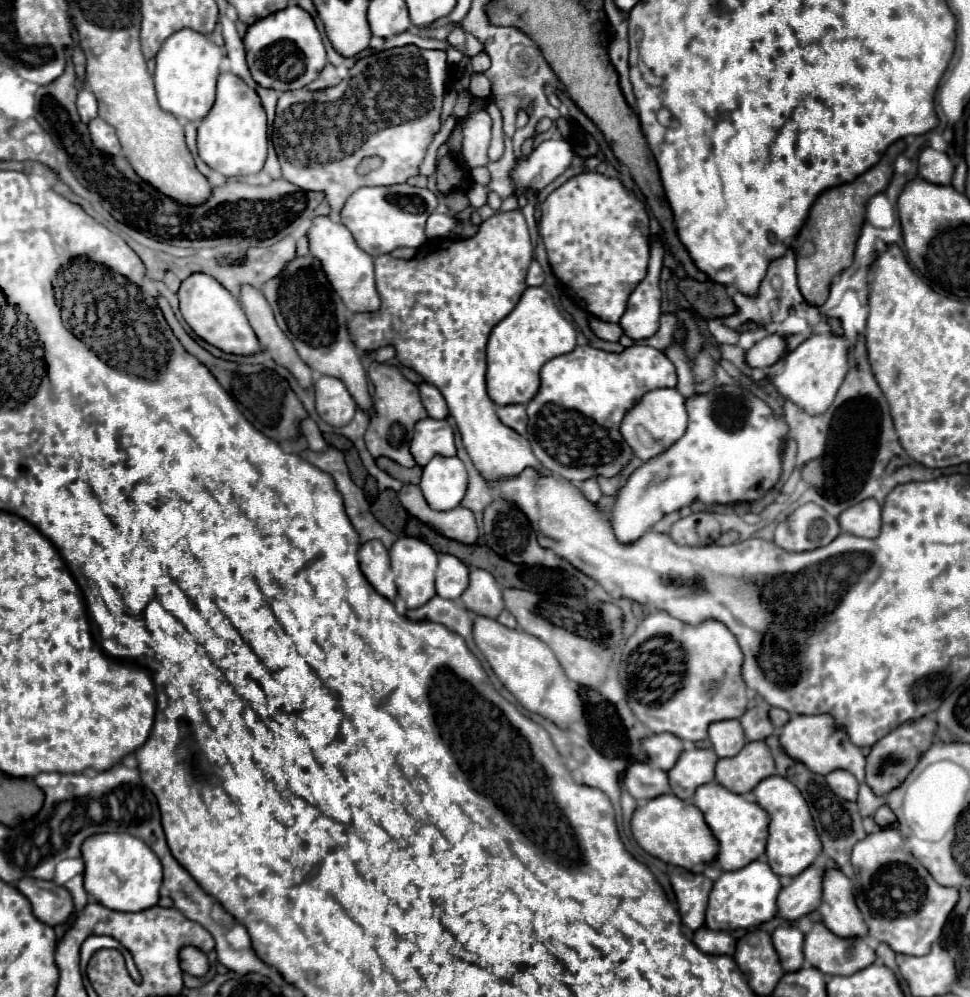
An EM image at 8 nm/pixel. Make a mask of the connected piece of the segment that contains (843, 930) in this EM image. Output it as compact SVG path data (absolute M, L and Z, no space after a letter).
M827 868L823 872L823 898L819 914L823 924L833 930L833 934L841 934L841 938L867 934L861 912L853 902L853 884L841 870Z

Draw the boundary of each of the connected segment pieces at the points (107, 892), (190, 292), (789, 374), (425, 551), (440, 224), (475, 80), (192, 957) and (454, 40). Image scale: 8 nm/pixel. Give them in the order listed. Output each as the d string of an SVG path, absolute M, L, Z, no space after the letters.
M95 834L83 848L85 890L99 904L119 912L143 912L157 906L163 868L153 850L131 834Z
M191 274L189 278L183 280L179 288L179 302L181 302L181 314L185 322L191 326L191 330L201 336L205 342L217 346L223 352L229 354L255 354L259 352L259 340L253 332L253 328L247 322L247 316L239 304L239 300L225 290L213 276L207 274Z
M813 334L799 348L779 358L773 366L765 368L765 376L781 396L791 400L805 414L821 416L833 404L835 394L849 372L849 346L853 346L853 342L849 342L845 336Z
M403 536L391 546L389 556L397 592L407 608L413 610L429 602L429 598L435 596L435 550L419 538Z
M431 214L427 220L427 238L447 238L459 226L453 214Z
M483 74L471 76L471 94L477 98L489 98L491 96L491 82Z
M189 946L189 948L181 950L181 968L183 968L183 972L187 972L191 976L203 978L209 972L209 962L201 950Z
M453 28L451 34L447 36L447 42L449 42L449 46L455 46L455 48L459 48L461 52L465 52L465 32L463 32L463 30Z

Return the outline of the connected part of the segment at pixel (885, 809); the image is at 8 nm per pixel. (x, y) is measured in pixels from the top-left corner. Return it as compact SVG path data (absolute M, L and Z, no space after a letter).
M881 806L881 808L875 812L873 818L875 818L875 824L881 826L881 828L887 828L887 826L891 826L891 824L895 822L895 814L891 812L889 806Z

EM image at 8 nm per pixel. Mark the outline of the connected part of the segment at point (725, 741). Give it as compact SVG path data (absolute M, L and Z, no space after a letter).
M721 720L709 726L709 742L719 758L731 758L745 746L745 734L739 720Z

